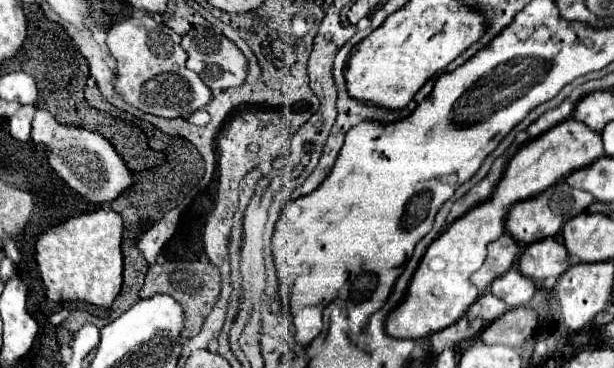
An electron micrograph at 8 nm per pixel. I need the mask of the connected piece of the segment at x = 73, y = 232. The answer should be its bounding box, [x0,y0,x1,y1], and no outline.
[36,210,122,308]

